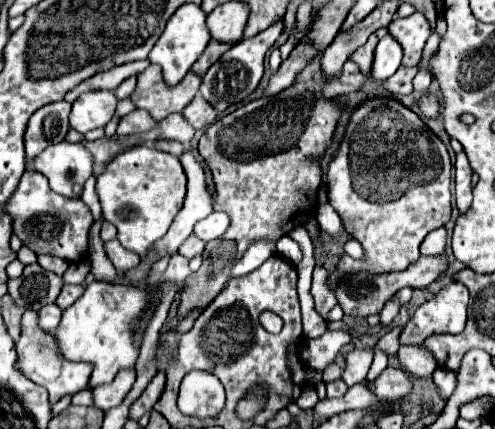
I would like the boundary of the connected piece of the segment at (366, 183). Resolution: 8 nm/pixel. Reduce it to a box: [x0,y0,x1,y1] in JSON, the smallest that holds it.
[327,98,451,290]

